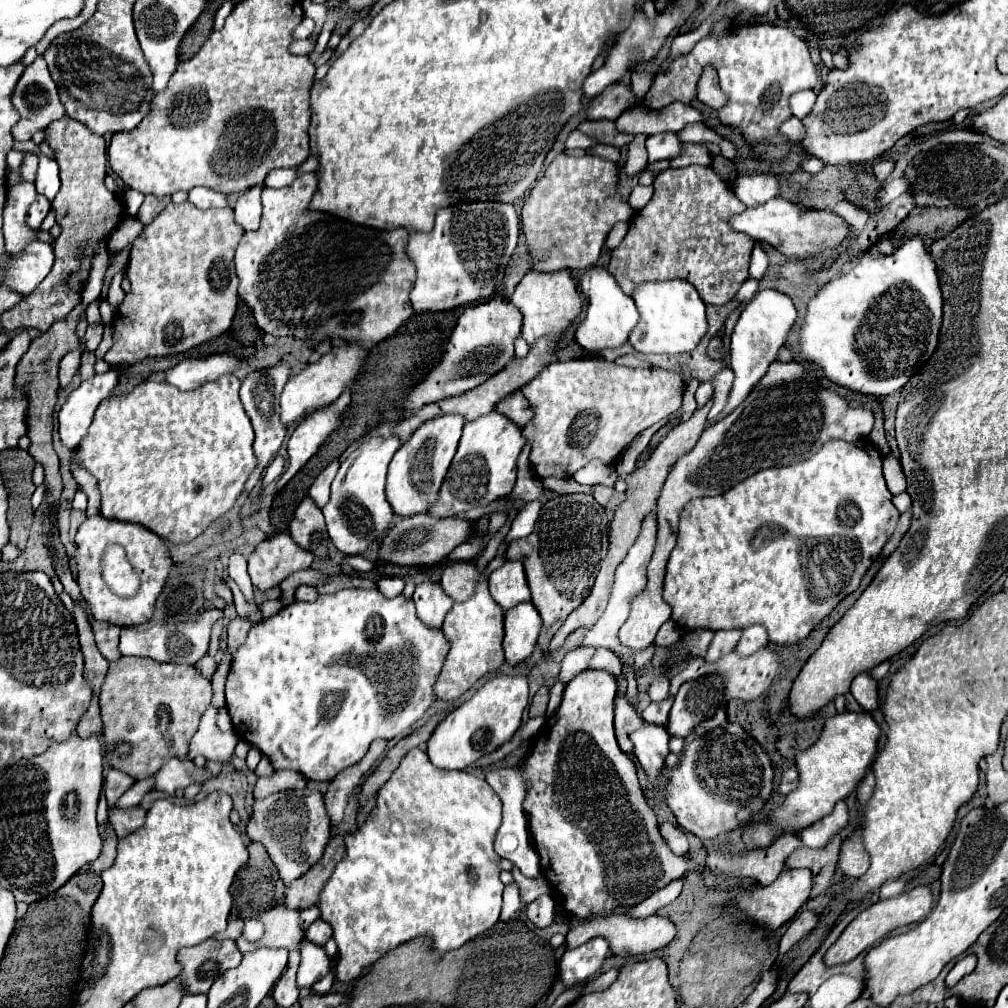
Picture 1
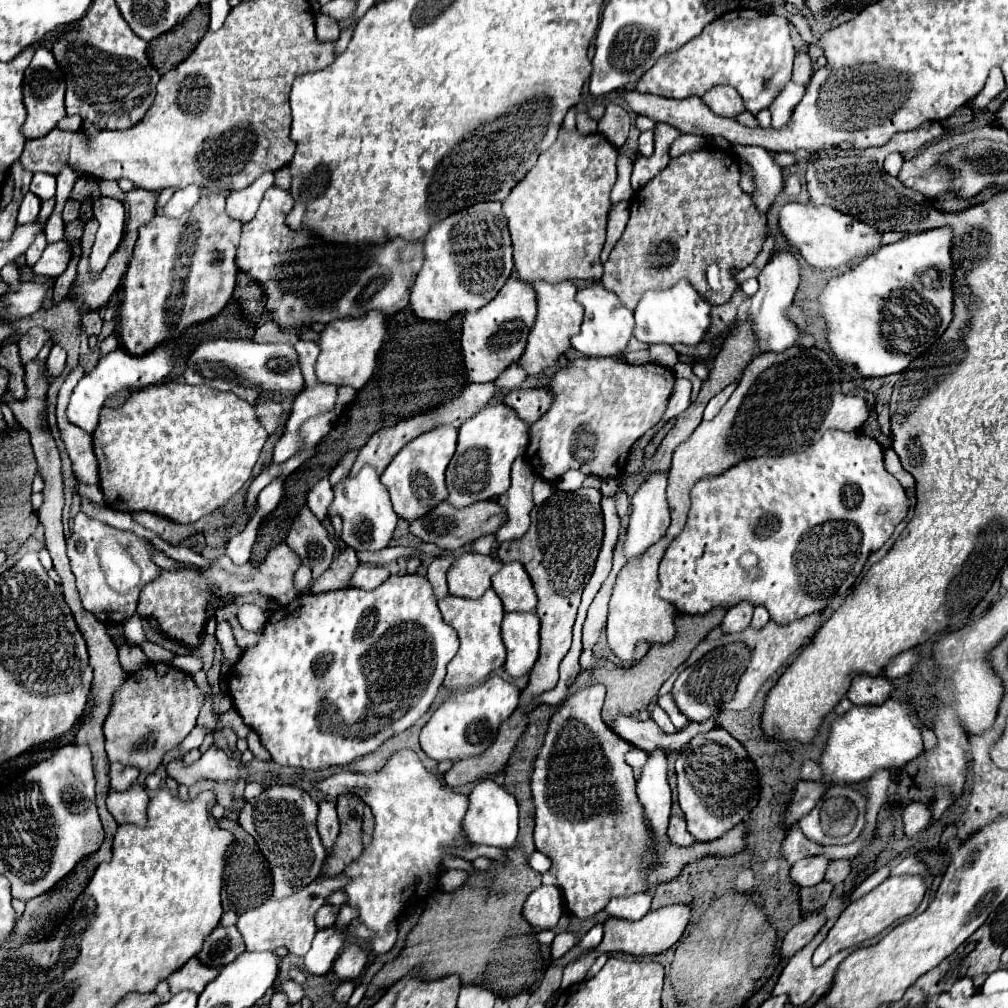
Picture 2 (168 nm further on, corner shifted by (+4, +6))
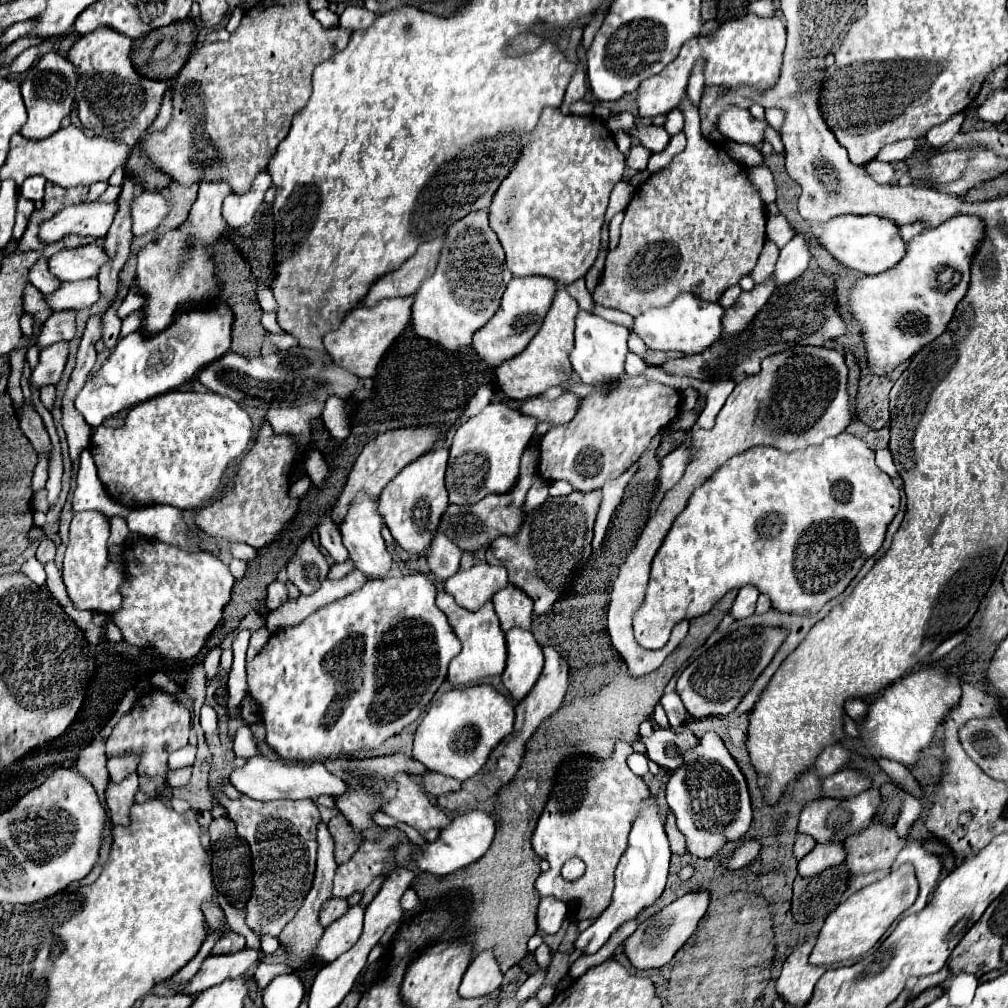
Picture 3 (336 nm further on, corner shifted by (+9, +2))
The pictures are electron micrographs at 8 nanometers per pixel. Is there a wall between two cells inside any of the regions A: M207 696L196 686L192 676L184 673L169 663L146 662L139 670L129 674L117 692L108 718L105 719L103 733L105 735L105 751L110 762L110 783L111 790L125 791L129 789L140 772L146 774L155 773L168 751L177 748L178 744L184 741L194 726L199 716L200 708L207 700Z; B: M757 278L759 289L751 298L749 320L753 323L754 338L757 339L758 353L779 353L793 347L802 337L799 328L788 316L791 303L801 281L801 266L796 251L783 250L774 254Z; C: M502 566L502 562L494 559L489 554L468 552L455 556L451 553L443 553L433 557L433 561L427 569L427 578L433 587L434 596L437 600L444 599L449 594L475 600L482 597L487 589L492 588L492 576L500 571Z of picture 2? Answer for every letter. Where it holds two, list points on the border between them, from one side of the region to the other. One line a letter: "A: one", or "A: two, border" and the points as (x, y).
A: two, border (110, 762), (117, 761), (135, 766), (140, 771)
B: one
C: two, border (457, 556), (446, 574), (449, 593)

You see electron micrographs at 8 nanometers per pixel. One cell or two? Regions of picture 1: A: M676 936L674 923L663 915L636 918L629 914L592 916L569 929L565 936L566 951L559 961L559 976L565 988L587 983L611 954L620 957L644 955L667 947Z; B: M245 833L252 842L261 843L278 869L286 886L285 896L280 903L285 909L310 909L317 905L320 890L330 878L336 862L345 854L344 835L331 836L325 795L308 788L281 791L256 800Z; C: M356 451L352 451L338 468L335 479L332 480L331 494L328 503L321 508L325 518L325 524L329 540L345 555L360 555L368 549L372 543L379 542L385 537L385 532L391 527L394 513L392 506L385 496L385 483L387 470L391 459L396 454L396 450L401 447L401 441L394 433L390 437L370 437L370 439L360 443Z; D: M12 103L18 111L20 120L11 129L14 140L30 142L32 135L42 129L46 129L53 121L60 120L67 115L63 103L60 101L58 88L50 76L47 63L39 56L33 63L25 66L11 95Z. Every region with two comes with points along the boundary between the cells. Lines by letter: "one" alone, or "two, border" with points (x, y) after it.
A: two, border (567, 948), (577, 946), (594, 936), (602, 936), (607, 940), (611, 953)
B: two, border (331, 836), (323, 849), (321, 857), (287, 886)
C: one
D: one

